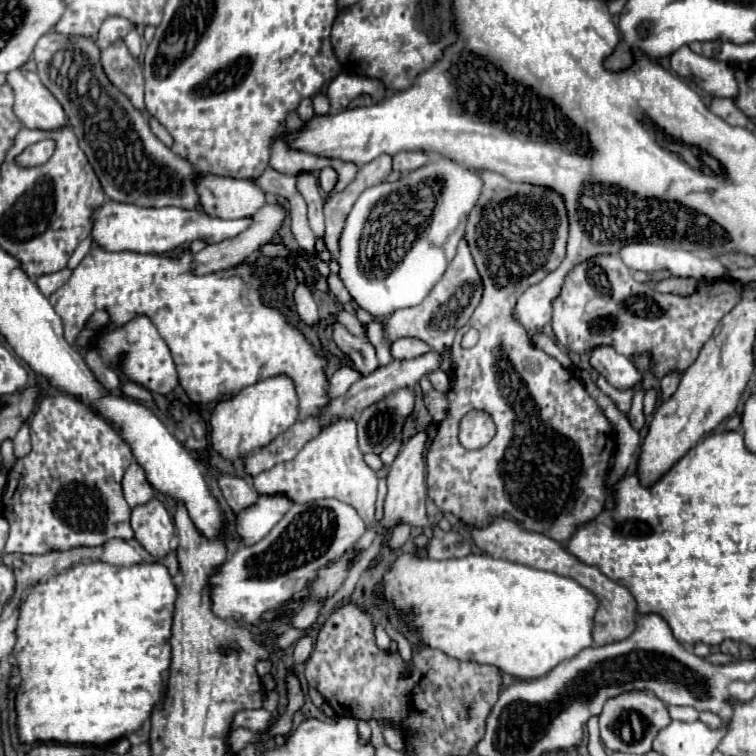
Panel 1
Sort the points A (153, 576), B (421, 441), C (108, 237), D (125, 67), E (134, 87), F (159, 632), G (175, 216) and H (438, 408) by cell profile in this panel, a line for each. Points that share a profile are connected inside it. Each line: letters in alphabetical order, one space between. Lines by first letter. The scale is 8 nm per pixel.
A F
B
C G
D E
H

